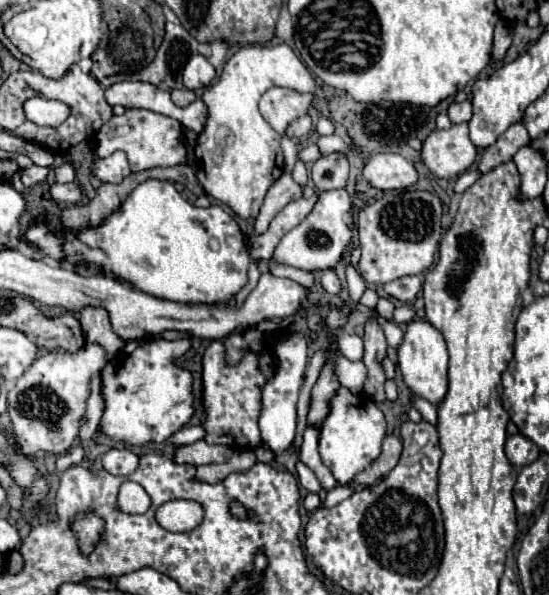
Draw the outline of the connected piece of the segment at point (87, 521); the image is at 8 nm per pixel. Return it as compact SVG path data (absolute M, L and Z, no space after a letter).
M93 510L79 512L79 514L75 514L75 520L71 522L71 530L73 530L75 538L77 538L77 546L79 546L81 554L87 556L87 554L91 554L95 550L95 546L101 540L103 518Z

